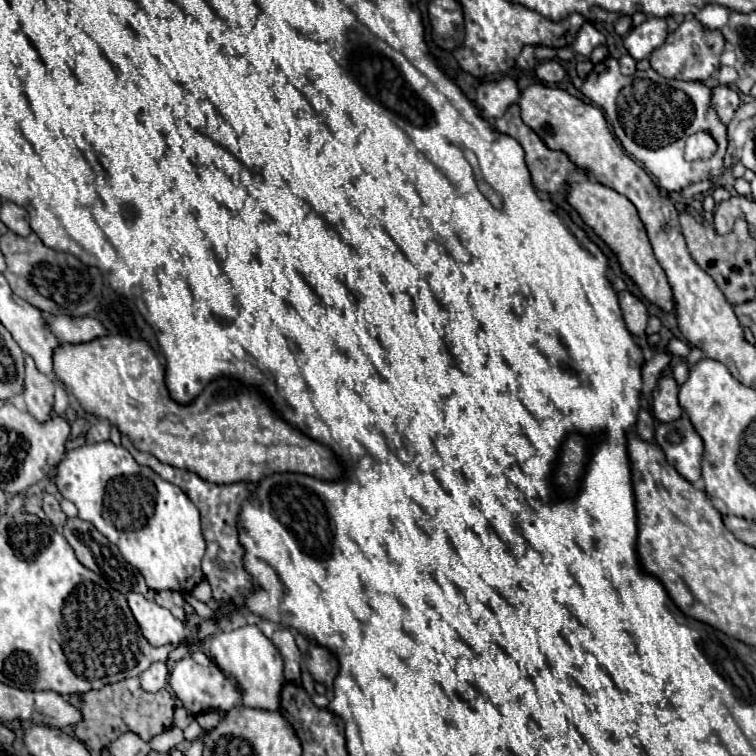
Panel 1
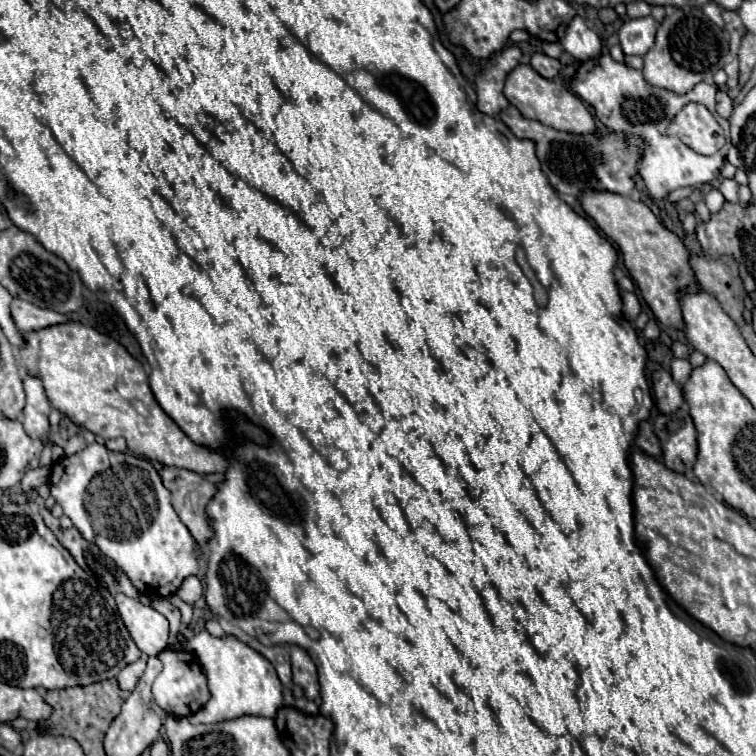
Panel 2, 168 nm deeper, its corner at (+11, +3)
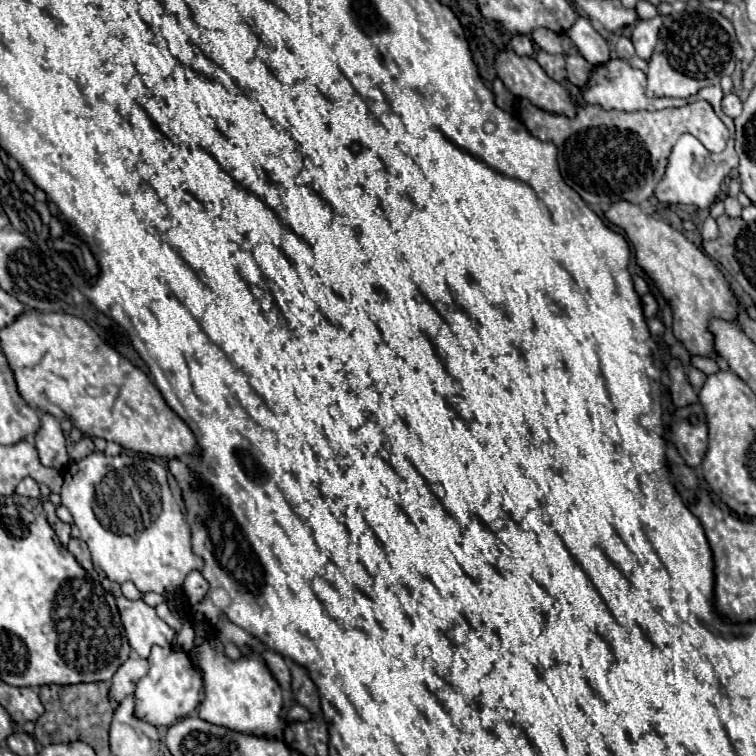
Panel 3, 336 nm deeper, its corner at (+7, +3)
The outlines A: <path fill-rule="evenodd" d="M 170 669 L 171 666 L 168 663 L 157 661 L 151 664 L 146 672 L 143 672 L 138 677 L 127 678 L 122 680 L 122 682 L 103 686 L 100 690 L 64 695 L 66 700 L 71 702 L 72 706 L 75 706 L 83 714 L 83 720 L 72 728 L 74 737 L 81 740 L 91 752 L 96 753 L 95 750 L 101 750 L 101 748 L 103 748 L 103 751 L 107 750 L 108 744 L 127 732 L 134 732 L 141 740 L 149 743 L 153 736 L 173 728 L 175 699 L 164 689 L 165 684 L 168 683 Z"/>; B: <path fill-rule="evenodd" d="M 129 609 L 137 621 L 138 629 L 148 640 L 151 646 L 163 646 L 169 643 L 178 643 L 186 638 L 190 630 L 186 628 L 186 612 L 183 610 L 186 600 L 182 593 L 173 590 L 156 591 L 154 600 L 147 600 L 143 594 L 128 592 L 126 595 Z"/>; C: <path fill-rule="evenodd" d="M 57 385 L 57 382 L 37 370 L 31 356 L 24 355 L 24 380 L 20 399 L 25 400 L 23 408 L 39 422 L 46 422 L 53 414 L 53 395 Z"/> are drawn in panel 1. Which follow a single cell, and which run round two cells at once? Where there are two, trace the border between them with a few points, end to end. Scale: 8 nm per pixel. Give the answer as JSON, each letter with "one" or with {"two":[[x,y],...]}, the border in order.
{"A":{"two":[[138,676],[139,684],[146,691],[163,689]]},"B":{"two":[[153,600],[169,609],[184,623]]},"C":"one"}

